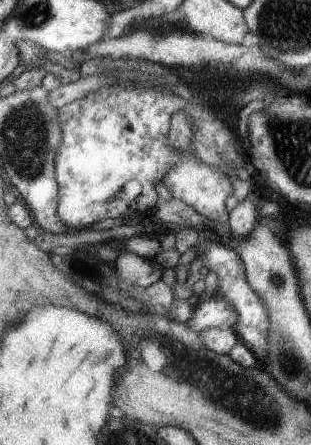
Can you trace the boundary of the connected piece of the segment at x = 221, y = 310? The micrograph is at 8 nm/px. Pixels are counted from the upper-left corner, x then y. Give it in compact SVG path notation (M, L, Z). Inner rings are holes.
M212 295L206 301L199 303L194 315L186 321L192 329L200 333L211 327L230 327L237 322L237 313L229 299Z

